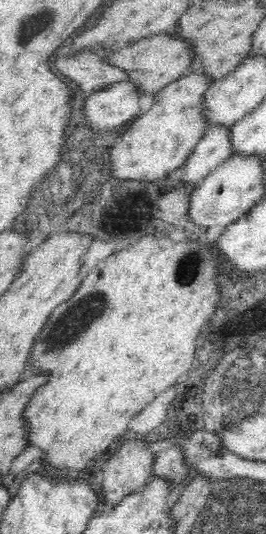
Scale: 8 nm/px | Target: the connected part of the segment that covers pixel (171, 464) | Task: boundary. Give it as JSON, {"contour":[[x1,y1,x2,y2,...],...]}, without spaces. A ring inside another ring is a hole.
{"contour":[[177,445,157,452,153,456,152,477,164,479,170,483,171,489,185,479,189,469,182,462,182,451]]}

